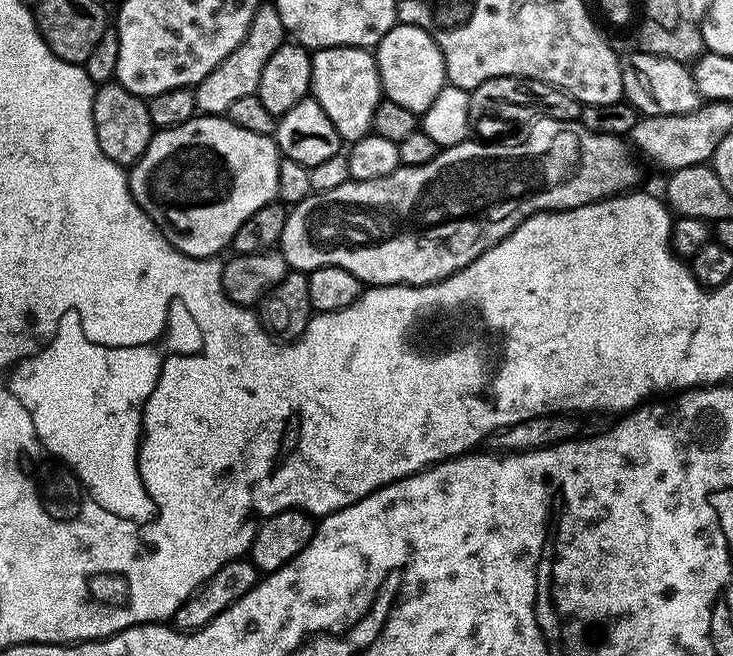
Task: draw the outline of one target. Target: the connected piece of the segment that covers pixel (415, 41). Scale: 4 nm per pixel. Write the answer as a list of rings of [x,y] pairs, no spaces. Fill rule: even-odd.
[[[397,22],[376,45],[374,55],[380,86],[387,100],[417,114],[430,111],[432,104],[434,108],[446,88],[446,69],[444,55],[430,33],[417,24]]]

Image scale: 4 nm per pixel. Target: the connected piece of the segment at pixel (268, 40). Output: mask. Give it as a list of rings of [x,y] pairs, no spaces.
[[[275,6],[257,8],[243,42],[201,84],[195,85],[197,113],[222,116],[230,110],[230,106],[234,106],[234,102],[238,102],[238,98],[256,95],[256,87],[262,78],[262,66],[270,62],[270,54],[274,54],[274,50],[278,50],[285,40],[284,23]]]

